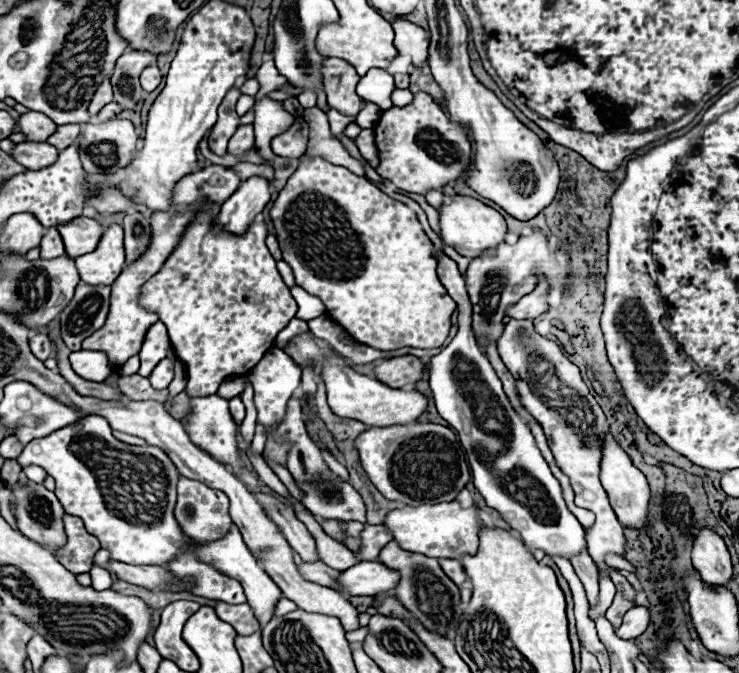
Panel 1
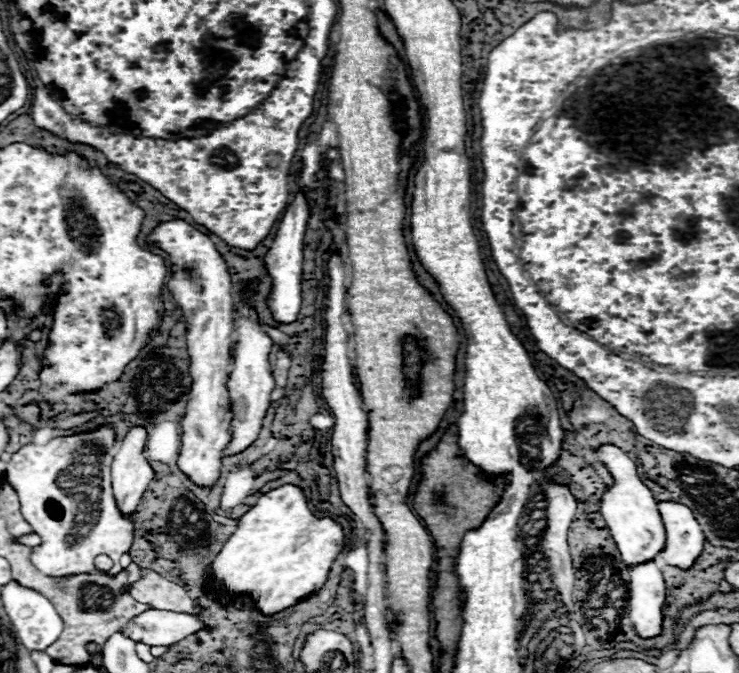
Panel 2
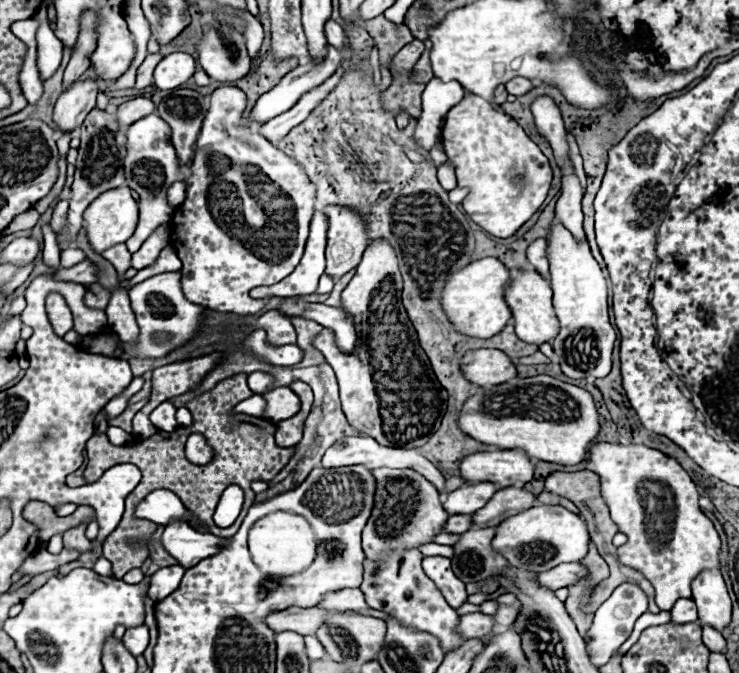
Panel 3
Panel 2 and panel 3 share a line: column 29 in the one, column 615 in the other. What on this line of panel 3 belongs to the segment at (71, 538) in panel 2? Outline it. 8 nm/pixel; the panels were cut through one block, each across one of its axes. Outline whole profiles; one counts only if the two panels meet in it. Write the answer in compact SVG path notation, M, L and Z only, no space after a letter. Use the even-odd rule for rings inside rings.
M598 442L588 452L588 466L600 476L602 492L610 508L612 520L618 524L618 530L628 536L628 542L618 548L618 558L622 564L638 568L656 590L656 604L660 610L672 610L678 596L692 596L692 580L702 570L718 570L720 566L720 536L710 522L710 518L698 506L698 488L688 476L688 472L670 456L660 450L646 448L642 444L622 446Z

